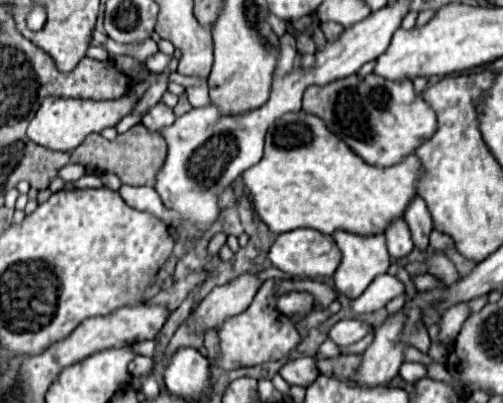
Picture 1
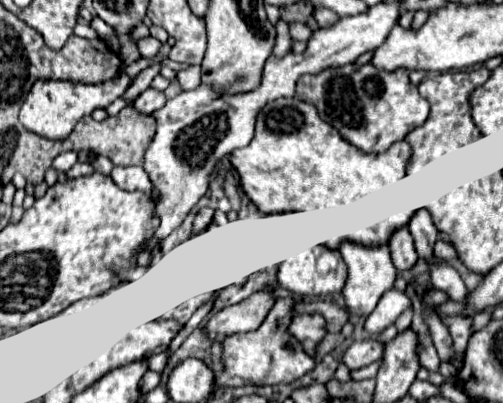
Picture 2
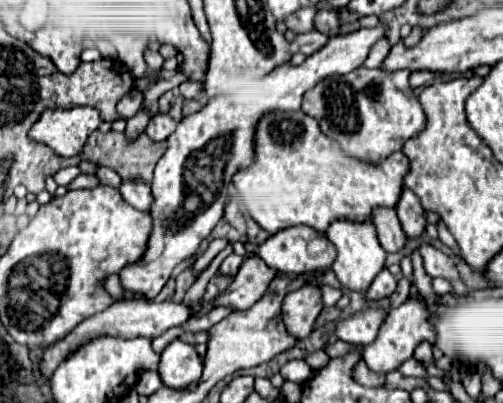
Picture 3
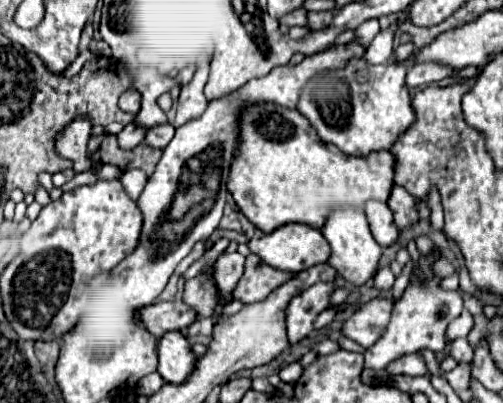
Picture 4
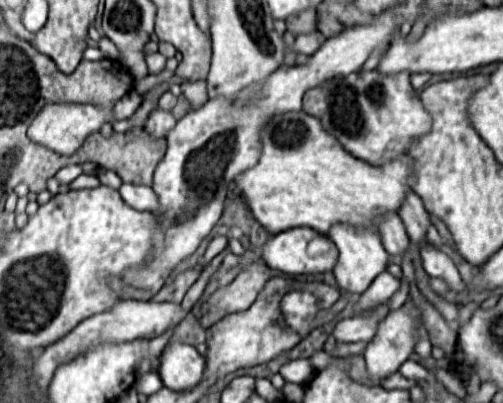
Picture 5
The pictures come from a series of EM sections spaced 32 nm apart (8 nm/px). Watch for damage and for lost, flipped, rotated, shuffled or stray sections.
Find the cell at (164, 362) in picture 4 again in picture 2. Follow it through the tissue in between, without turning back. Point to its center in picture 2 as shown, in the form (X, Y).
(191, 383)

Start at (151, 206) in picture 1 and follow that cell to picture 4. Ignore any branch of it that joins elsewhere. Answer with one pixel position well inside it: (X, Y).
(134, 182)

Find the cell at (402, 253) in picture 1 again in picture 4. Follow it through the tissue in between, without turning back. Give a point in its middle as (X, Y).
(385, 231)

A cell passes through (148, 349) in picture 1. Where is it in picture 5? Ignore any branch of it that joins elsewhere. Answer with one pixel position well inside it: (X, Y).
(156, 346)

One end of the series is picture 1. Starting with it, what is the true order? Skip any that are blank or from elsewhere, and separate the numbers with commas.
1, 2, 5, 3, 4

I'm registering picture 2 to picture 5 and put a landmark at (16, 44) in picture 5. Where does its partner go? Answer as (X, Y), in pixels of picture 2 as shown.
(4, 19)

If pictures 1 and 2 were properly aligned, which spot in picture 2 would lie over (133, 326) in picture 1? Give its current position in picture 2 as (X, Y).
(141, 343)

